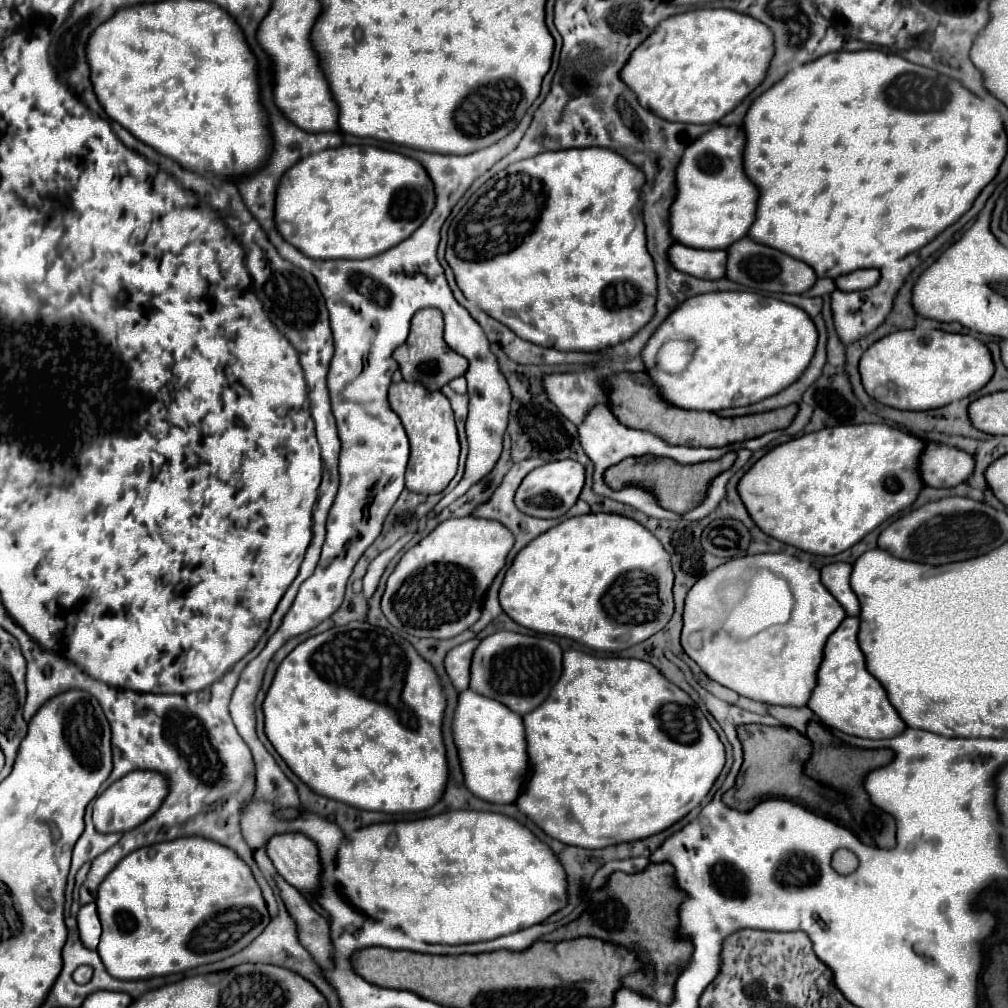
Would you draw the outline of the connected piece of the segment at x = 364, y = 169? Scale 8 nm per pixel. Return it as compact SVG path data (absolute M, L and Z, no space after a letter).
M339 146L309 154L285 172L277 188L275 222L281 236L313 260L373 258L409 238L433 212L435 196L427 196L433 182L421 162L375 146Z

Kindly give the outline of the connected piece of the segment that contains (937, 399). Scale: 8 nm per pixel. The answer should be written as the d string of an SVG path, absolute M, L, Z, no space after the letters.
M897 330L865 350L859 362L863 386L877 402L897 410L933 410L979 392L995 374L991 350L969 334Z

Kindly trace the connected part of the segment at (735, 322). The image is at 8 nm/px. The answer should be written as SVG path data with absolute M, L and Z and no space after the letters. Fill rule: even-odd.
M709 292L703 296L693 296L687 302L683 302L667 318L667 322L663 322L657 328L655 336L651 336L641 356L643 362L649 366L649 374L663 392L665 400L669 400L675 406L683 406L687 410L717 412L723 408L749 406L789 388L793 382L801 378L801 374L811 364L817 350L817 338L819 338L817 328L811 316L793 304L787 304L771 296L761 296L755 292ZM671 338L691 340L695 344L689 366L679 374L667 374L655 370L655 354L663 346L663 342Z

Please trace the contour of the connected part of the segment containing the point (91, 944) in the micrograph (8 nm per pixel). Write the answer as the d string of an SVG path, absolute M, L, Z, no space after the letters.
M93 902L85 904L79 910L77 922L79 922L79 936L81 936L83 946L89 950L95 950L99 944L99 938L101 938L101 922L99 922L99 914L97 914L97 906Z

